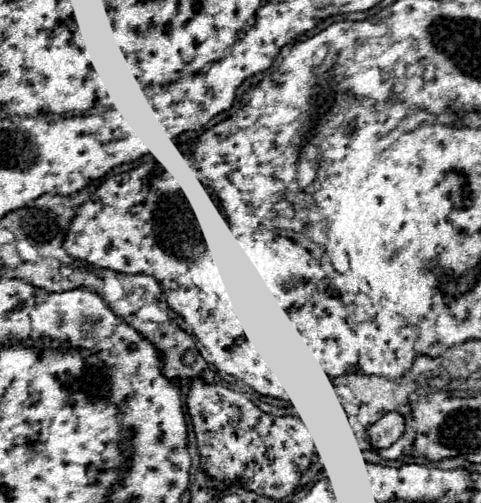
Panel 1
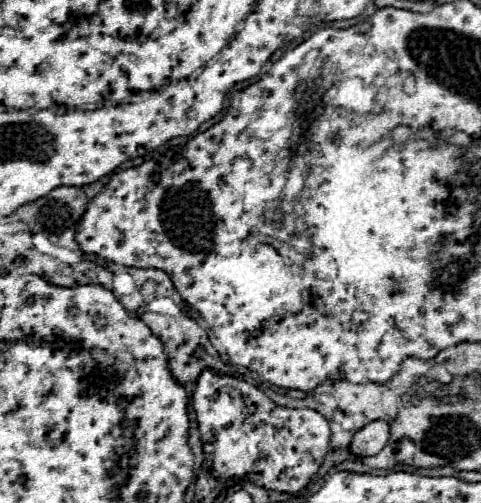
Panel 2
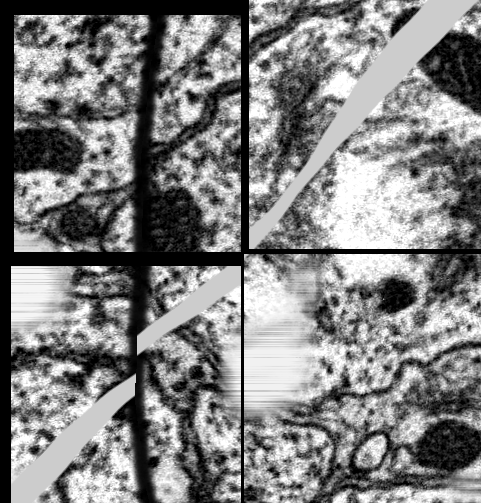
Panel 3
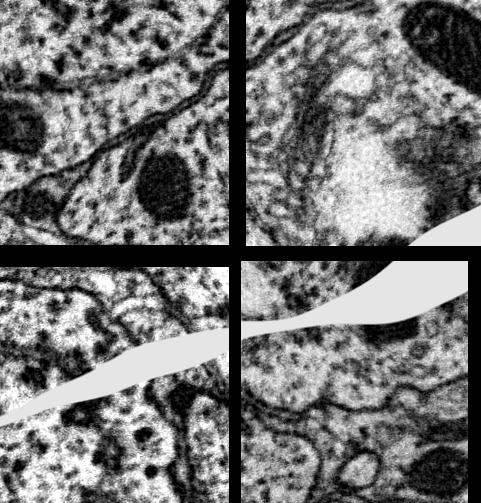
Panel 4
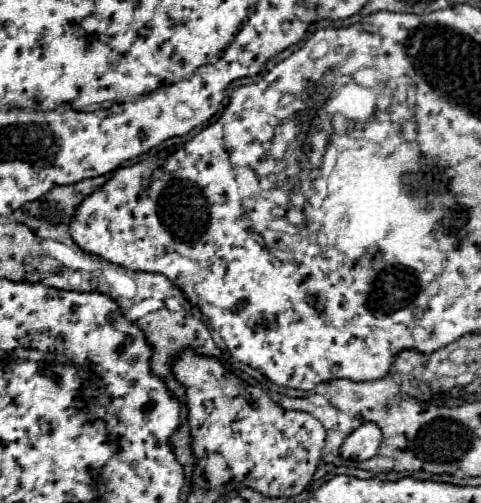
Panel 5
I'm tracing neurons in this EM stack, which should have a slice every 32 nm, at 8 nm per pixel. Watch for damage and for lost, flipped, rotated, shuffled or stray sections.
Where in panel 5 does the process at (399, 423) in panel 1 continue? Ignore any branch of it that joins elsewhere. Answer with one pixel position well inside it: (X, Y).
(363, 445)

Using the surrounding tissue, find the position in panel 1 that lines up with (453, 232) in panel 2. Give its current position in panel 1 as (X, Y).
(466, 225)

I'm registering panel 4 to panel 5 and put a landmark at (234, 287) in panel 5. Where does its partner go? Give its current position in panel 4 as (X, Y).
(217, 291)

